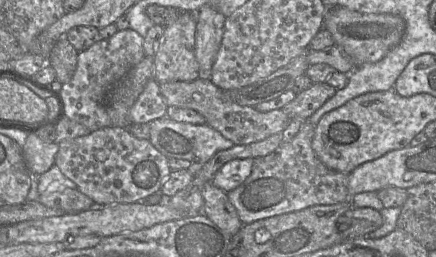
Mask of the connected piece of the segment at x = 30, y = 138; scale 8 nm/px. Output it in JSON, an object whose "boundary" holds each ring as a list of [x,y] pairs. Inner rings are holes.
{"boundary":[[[36,133],[28,134],[22,153],[28,170],[35,176],[48,171],[55,164],[58,143],[42,141]]]}

